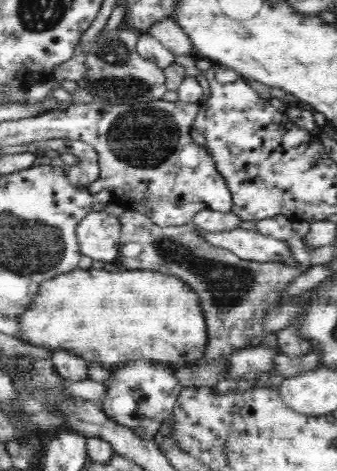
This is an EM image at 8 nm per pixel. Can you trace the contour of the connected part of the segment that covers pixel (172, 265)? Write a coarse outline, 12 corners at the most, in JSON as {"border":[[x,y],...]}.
{"border":[[119,216],[116,266],[196,293],[204,360],[262,345],[303,270],[213,245],[191,220]]}

